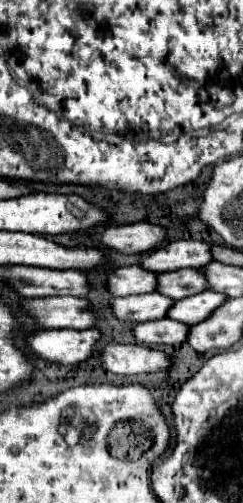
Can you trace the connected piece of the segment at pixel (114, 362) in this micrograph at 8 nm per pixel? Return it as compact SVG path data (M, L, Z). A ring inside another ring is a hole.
M105 345L101 353L103 367L117 375L137 375L137 373L161 373L173 367L173 357L159 349L143 345Z

